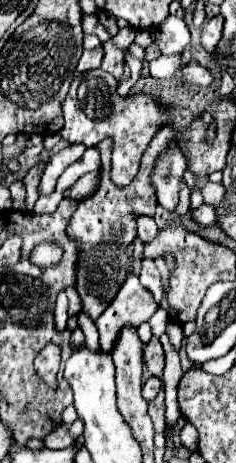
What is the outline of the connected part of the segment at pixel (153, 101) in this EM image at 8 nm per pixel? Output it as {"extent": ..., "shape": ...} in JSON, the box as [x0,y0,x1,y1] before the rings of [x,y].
{"extent":[60,72,172,186],"shape":[[[84,72],[82,76],[76,76],[66,100],[62,102],[64,110],[64,128],[60,130],[62,140],[76,144],[82,142],[84,146],[92,148],[98,146],[104,138],[114,140],[114,152],[112,152],[112,182],[116,186],[128,186],[140,168],[140,158],[146,152],[150,140],[156,136],[156,132],[172,122],[172,116],[168,108],[160,102],[160,98],[154,98],[152,94],[140,92],[134,96],[122,98],[118,92],[118,80],[104,72]]]}

